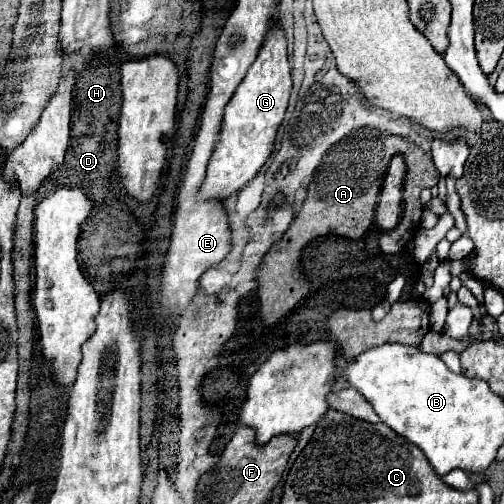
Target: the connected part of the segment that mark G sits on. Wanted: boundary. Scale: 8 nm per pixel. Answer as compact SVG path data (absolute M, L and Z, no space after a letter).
M272 21L272 29L258 53L258 59L248 69L244 81L236 89L224 111L224 123L220 131L218 145L212 153L206 181L202 187L202 197L226 199L234 191L242 189L268 161L274 151L274 141L280 123L284 121L288 99L292 91L290 65L286 57L286 37L278 27L278 21Z

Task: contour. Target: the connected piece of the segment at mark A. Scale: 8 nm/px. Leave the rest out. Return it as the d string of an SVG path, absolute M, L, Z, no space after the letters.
M358 129L346 139L332 145L330 153L322 157L310 185L308 197L300 207L296 219L284 237L272 245L266 253L262 267L258 269L258 297L262 299L262 321L268 325L286 317L310 291L310 283L302 275L300 257L304 247L320 235L340 235L348 239L360 239L374 219L374 207L378 201L380 185L386 175L386 163L394 155L402 157L426 157L424 151L412 141L378 129Z

